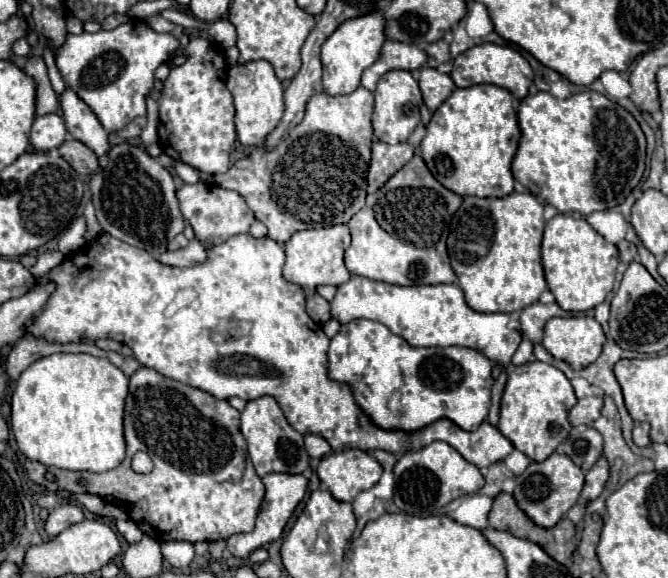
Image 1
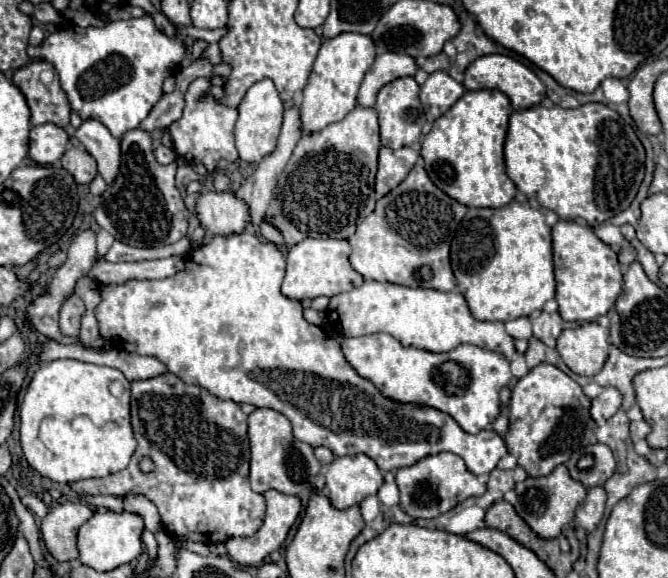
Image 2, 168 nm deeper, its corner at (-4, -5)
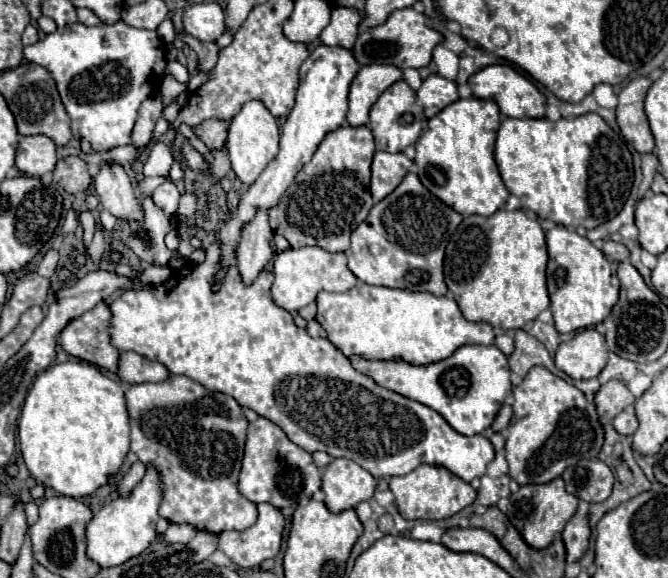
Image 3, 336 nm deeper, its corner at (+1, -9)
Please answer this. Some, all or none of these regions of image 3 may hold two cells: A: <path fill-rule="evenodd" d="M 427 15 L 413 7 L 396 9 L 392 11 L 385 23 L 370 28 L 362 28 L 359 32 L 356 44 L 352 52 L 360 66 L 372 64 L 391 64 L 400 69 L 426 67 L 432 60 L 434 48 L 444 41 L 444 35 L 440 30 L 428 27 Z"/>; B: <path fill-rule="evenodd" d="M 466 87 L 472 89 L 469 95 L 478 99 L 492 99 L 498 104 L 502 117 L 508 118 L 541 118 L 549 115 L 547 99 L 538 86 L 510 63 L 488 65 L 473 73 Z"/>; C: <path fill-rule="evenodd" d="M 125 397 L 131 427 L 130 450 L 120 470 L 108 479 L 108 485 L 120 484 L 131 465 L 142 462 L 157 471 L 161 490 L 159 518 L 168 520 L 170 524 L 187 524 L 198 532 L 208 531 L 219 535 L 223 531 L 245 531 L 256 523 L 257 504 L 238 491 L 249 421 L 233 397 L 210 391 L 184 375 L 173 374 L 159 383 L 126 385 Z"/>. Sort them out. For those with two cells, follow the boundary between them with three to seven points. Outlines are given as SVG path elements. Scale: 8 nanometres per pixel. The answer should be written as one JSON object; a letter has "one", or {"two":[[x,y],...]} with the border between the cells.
{"A":"one","B":"one","C":"one"}

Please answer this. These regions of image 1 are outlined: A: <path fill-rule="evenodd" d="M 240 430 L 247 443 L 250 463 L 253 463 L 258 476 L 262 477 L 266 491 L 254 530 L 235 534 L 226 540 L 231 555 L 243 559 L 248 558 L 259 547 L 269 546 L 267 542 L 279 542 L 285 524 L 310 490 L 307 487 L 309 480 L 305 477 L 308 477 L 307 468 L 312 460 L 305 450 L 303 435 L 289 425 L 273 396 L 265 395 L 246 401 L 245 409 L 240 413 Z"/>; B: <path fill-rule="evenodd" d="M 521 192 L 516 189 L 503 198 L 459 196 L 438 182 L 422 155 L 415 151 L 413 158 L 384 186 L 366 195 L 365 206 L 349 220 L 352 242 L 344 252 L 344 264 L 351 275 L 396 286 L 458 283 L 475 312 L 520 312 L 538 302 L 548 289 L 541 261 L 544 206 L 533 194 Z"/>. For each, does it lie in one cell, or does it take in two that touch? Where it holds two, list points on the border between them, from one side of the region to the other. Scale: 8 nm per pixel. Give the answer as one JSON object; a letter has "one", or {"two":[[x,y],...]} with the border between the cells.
{"A":{"two":[[306,474],[303,472],[269,472],[261,476]]},"B":{"two":[[463,197],[450,219],[449,233],[445,241],[449,262],[458,282]]}}

